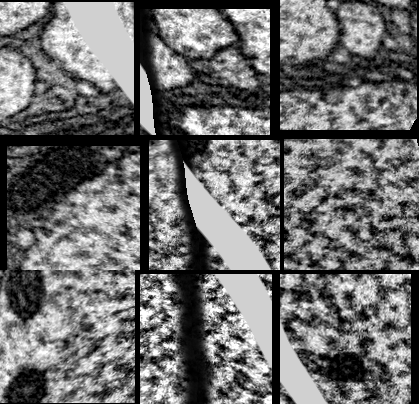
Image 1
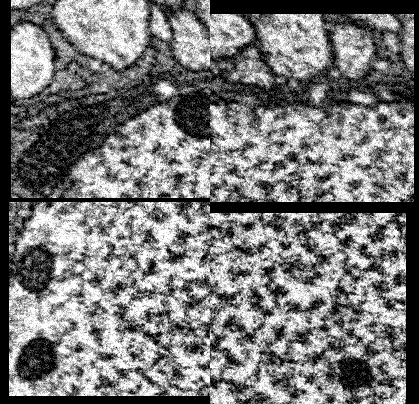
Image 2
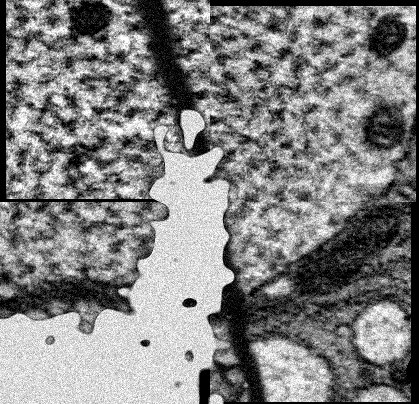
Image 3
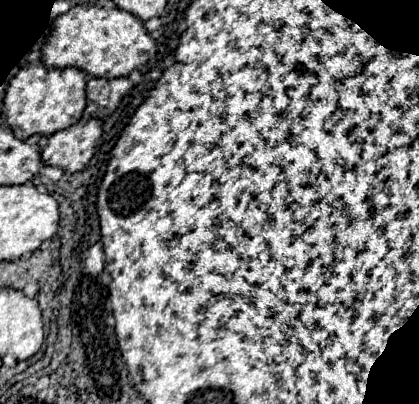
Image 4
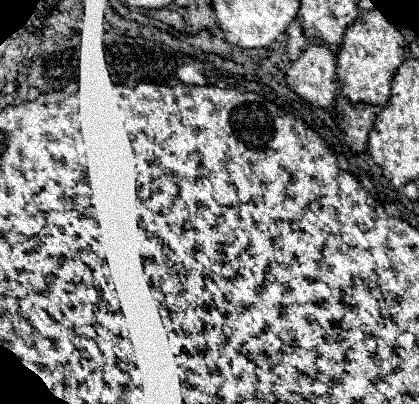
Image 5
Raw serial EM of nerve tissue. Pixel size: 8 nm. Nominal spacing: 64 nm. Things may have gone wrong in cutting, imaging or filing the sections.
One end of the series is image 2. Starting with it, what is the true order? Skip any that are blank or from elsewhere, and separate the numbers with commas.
2, 1, 5, 4, 3

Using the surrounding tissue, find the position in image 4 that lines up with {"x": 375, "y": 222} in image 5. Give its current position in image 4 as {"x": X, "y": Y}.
{"x": 188, "y": 56}

